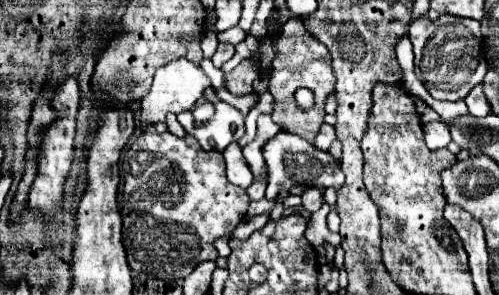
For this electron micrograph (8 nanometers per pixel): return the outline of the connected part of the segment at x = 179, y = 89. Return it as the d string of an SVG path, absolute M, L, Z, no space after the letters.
M180 57L176 61L170 61L168 65L156 69L154 75L154 83L150 87L150 93L140 101L140 125L142 129L146 129L148 125L156 125L160 121L166 119L168 113L182 113L194 107L194 103L202 97L202 93L206 91L206 87L210 87L210 79L204 75L204 71L190 63L188 59Z

